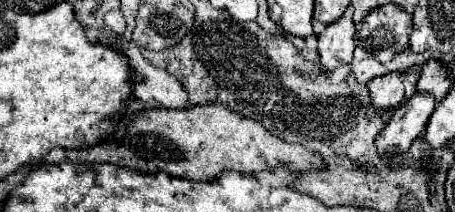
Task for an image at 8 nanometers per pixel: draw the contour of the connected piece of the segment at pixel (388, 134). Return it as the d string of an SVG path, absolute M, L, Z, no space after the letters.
M415 93L407 103L395 109L387 127L377 135L377 151L385 153L405 153L411 143L425 131L425 123L433 113L435 99L429 93Z

